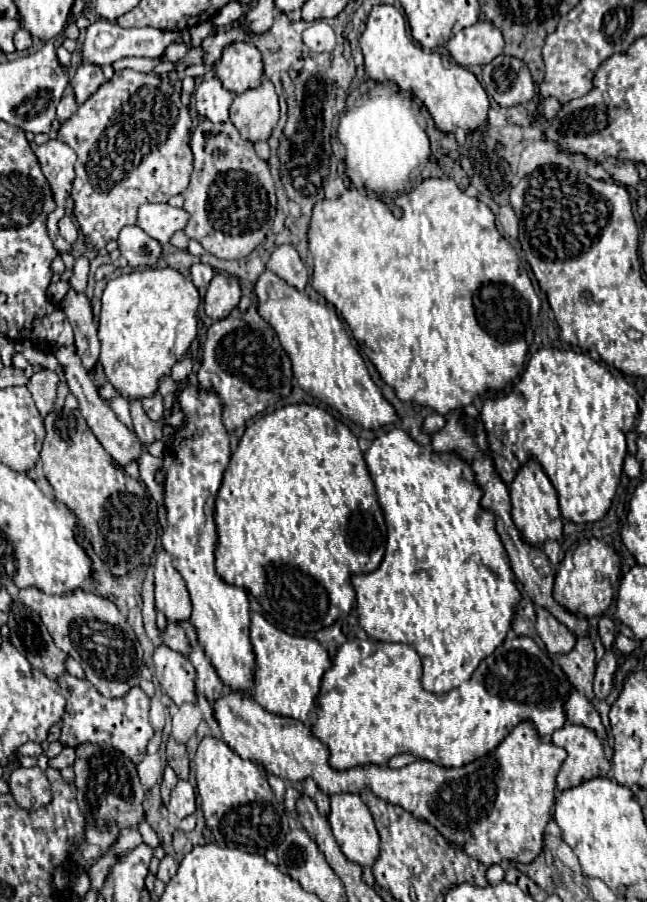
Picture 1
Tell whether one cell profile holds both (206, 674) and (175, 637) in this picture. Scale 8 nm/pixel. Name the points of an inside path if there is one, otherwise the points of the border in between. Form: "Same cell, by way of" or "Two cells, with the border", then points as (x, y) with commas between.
Two cells, with the border (180, 623), (180, 625), (183, 627), (183, 630), (185, 631), (185, 634), (187, 635), (188, 645), (190, 646), (190, 652), (188, 657)

